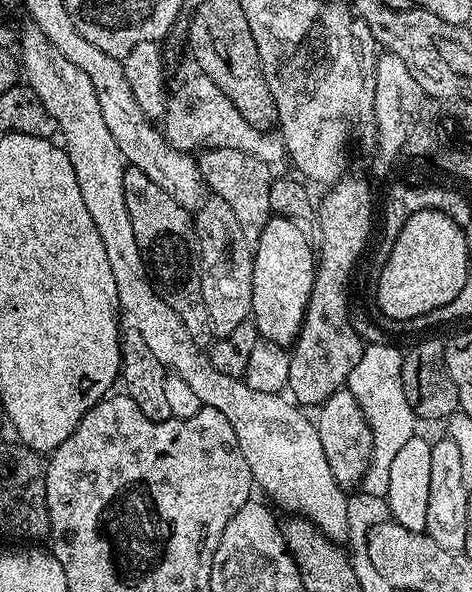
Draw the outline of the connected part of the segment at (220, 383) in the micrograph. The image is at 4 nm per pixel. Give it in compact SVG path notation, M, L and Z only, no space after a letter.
M29 26L22 34L19 60L24 75L25 72L29 75L28 87L41 99L43 106L47 106L51 118L55 118L57 123L60 139L65 139L63 147L75 170L79 192L83 194L87 212L103 238L107 262L111 262L111 275L117 287L117 303L124 319L125 316L129 319L128 327L143 334L143 342L147 342L151 354L155 354L172 375L191 386L201 405L226 415L231 430L235 430L235 438L239 438L239 450L243 450L243 458L247 458L247 466L251 466L254 485L260 491L262 488L278 509L286 508L294 517L309 520L328 540L348 541L348 495L332 473L316 423L312 419L309 421L292 399L251 390L244 379L215 370L208 351L204 347L201 349L202 345L191 338L191 330L183 326L183 318L163 302L153 287L152 279L147 275L145 255L139 250L133 223L127 214L127 161L103 120L91 78L87 78L75 62L69 62L36 26Z

